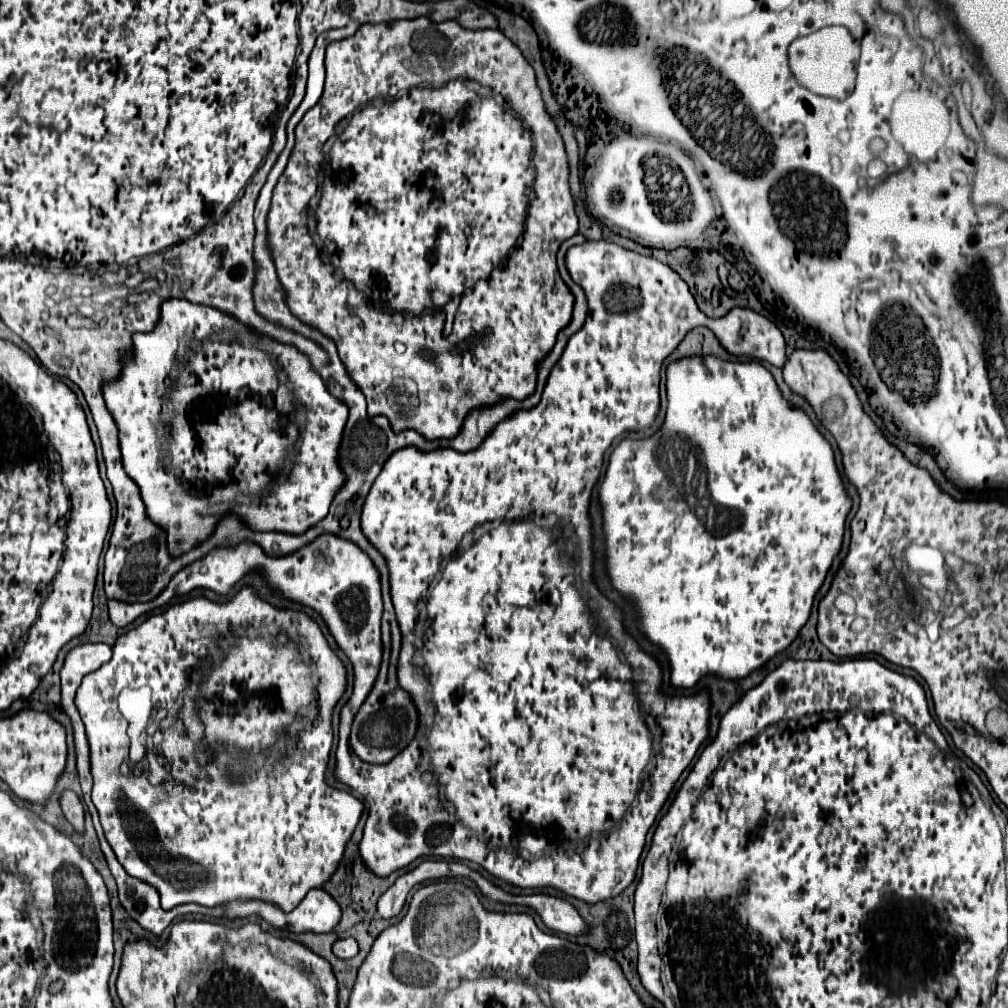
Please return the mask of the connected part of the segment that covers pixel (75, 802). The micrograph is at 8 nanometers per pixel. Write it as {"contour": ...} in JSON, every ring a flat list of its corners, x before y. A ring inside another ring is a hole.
{"contour":[[63,791,59,803,61,803,63,815,67,817,67,821,75,827,75,831,81,833,83,831,83,815,85,815,81,799,73,791]]}

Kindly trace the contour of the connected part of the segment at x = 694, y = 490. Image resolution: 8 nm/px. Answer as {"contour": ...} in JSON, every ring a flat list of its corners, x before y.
{"contour":[[715,355,683,357,667,365,665,387,667,413,663,425,651,437,639,441,623,439,613,449,605,479,599,485,599,505,603,513,607,577,613,589,617,589,633,605,637,631,651,645,657,645,665,653,669,661,671,687,693,689,705,675,713,675,725,681,747,679,753,671,761,669,769,659,785,651,797,639,799,631,809,621,817,591,831,571,835,557,841,553,845,521,853,507,853,499,843,485,829,441,817,431,803,409,791,405,783,397,773,375,761,363,733,363]]}

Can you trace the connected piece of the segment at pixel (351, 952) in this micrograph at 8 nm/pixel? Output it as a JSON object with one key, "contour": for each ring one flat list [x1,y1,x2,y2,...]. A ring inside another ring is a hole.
{"contour":[[351,937,339,939,339,941,333,943,333,953,335,953,339,959,351,959,351,957,357,955,357,951,359,951,357,941,351,939]]}

